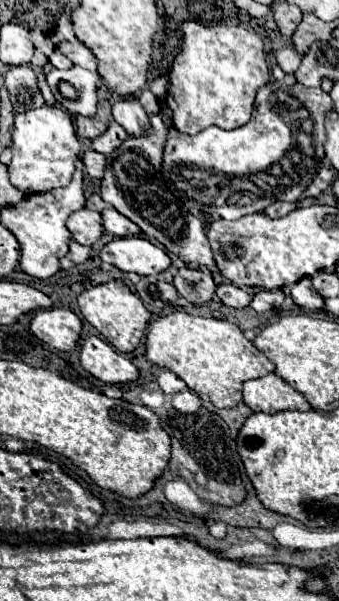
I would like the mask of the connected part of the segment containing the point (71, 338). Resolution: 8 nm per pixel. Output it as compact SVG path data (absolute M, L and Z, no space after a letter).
M41 309L31 319L31 333L59 351L77 347L81 327L81 319L69 309Z

